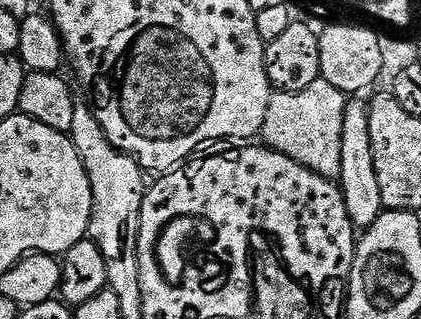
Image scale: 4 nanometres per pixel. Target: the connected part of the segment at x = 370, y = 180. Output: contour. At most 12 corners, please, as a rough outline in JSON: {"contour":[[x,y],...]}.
{"contour":[[346,102],[340,155],[344,207],[355,230],[384,210],[370,110]]}

